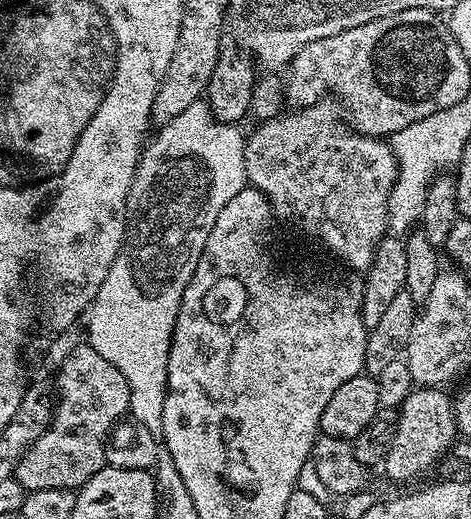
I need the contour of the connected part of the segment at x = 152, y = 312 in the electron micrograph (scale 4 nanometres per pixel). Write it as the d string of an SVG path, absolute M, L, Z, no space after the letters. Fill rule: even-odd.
M204 99L191 102L183 114L171 122L160 125L157 137L142 151L137 164L137 173L131 182L129 197L125 203L125 241L121 244L99 294L87 309L89 336L87 342L123 378L129 387L128 415L138 424L163 430L163 402L167 386L167 362L173 337L173 327L179 314L183 290L197 269L207 234L219 218L219 210L235 198L247 186L245 179L245 141L242 129L236 124L220 124L213 119L208 103Z

